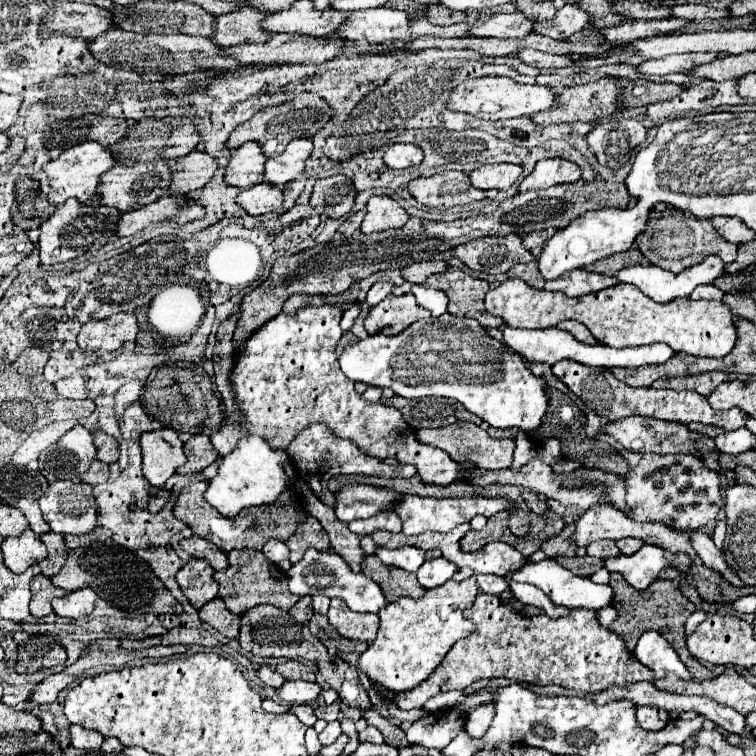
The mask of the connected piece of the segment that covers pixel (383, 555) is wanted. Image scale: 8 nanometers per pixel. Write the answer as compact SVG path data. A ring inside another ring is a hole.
M404 546L398 549L379 549L377 557L385 565L401 567L405 571L417 571L421 567L421 563L425 561L425 553L412 546Z

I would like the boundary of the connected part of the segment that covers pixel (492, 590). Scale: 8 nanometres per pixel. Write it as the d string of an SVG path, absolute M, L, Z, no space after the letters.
M481 575L477 583L479 583L479 589L489 595L501 595L503 591L509 591L507 579L497 577L497 575Z

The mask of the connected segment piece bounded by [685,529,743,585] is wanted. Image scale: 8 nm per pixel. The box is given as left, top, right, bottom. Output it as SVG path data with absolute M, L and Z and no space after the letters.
M697 529L697 531L685 531L685 533L691 535L693 549L699 553L701 561L703 561L707 567L719 571L719 573L721 573L727 581L731 581L733 585L743 585L743 581L741 581L733 571L729 571L727 563L723 561L723 553L721 553L721 549L715 547L715 543L713 543L713 539L711 539L711 535L709 535L707 531Z

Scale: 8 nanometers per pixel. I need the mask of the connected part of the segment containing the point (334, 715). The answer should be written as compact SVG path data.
M331 703L331 705L321 705L315 709L317 719L325 719L325 721L333 721L333 719L341 719L341 711L339 711L339 703Z

